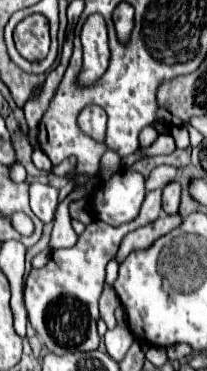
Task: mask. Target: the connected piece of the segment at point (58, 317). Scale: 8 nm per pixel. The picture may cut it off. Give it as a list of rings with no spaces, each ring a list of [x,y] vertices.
[[[154,190],[146,194],[146,200],[140,208],[140,214],[136,220],[124,224],[124,226],[108,226],[100,220],[92,220],[86,230],[78,236],[78,242],[72,248],[54,250],[50,254],[50,260],[44,268],[30,270],[24,290],[26,310],[28,318],[34,326],[34,330],[40,334],[46,348],[54,354],[68,354],[68,352],[88,352],[98,348],[98,298],[104,288],[104,276],[106,276],[106,264],[116,256],[118,246],[122,238],[146,224],[152,224],[160,212],[162,212],[162,190]]]

